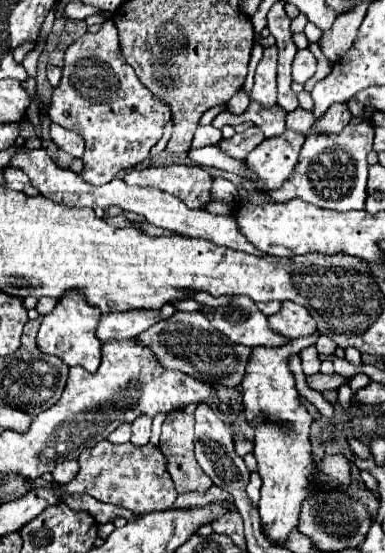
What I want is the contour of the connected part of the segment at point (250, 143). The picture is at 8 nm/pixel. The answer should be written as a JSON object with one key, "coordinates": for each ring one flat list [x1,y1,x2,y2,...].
{"coordinates":[[249,127,245,133,239,133,233,139,221,139,216,147,225,153,231,153,237,159,245,159,263,139,265,135,259,127]]}

